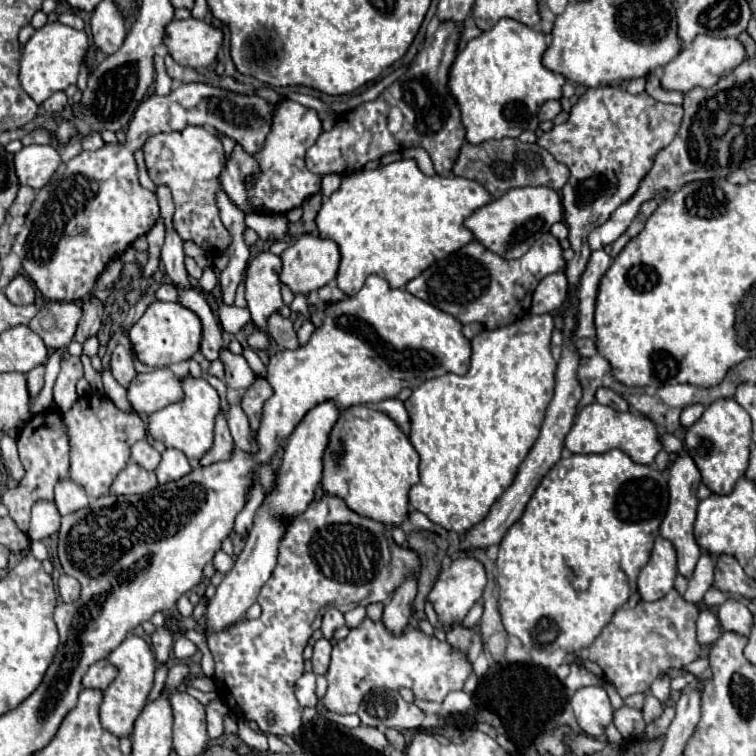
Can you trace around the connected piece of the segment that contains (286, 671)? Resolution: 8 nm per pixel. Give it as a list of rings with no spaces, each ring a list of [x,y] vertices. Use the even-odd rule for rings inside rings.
[[[323,495],[321,499],[313,499],[305,513],[295,515],[279,541],[279,557],[273,575],[263,585],[259,593],[259,605],[263,609],[261,617],[255,621],[245,619],[235,627],[207,635],[207,645],[215,661],[215,687],[223,703],[241,719],[255,721],[261,731],[273,733],[277,737],[293,735],[301,727],[301,713],[293,687],[295,681],[303,675],[303,649],[309,637],[321,627],[319,613],[325,615],[329,607],[337,607],[341,613],[349,611],[351,605],[369,605],[369,603],[385,603],[393,591],[403,585],[403,581],[421,571],[421,557],[417,551],[397,545],[387,525],[363,517],[347,507],[343,499],[335,495]],[[273,715],[275,721],[269,723],[267,717]]]

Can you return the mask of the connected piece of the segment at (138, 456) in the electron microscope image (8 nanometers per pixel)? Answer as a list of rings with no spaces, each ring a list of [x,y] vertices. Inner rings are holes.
[[[137,441],[133,447],[131,447],[131,459],[141,465],[143,469],[147,471],[155,471],[159,461],[161,461],[161,455],[149,445],[149,441]]]

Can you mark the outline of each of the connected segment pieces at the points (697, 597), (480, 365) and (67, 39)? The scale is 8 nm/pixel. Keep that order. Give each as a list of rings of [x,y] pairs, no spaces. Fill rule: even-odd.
[[[703,553],[697,561],[697,567],[689,579],[689,587],[683,597],[691,603],[699,603],[711,585],[713,585],[713,561],[707,553]]]
[[[527,315],[507,327],[499,327],[499,329],[485,329],[481,331],[479,335],[475,335],[475,339],[471,339],[471,345],[473,345],[473,355],[471,355],[471,367],[467,371],[467,375],[459,377],[459,375],[443,375],[443,377],[435,377],[435,379],[429,379],[429,381],[423,381],[413,393],[411,397],[405,401],[405,407],[407,407],[407,413],[411,415],[411,433],[409,433],[409,441],[413,443],[413,447],[417,449],[419,457],[421,457],[421,463],[419,463],[419,475],[421,475],[421,481],[411,487],[409,491],[409,503],[413,509],[421,511],[423,515],[429,517],[429,521],[433,521],[435,525],[443,527],[445,531],[455,531],[455,533],[463,533],[467,531],[471,525],[479,523],[491,509],[491,505],[501,497],[501,493],[513,483],[515,475],[517,475],[517,469],[521,465],[521,461],[527,457],[529,449],[533,447],[535,439],[539,437],[539,429],[541,429],[541,423],[545,419],[545,411],[553,399],[553,387],[555,387],[555,377],[553,377],[553,371],[555,371],[555,361],[551,357],[551,351],[549,351],[549,345],[551,345],[551,331],[553,331],[553,317],[551,315]]]
[[[51,21],[35,31],[35,35],[25,43],[21,49],[21,63],[19,63],[19,81],[25,93],[41,105],[49,99],[55,91],[65,91],[69,85],[77,81],[79,65],[87,53],[87,35],[85,31],[77,31],[67,27],[59,21]]]

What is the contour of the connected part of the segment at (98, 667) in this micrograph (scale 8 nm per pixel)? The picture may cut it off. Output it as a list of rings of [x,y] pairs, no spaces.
[[[97,661],[95,665],[89,667],[89,671],[83,677],[83,689],[101,689],[105,691],[107,685],[115,679],[117,669],[107,665],[107,661]]]

